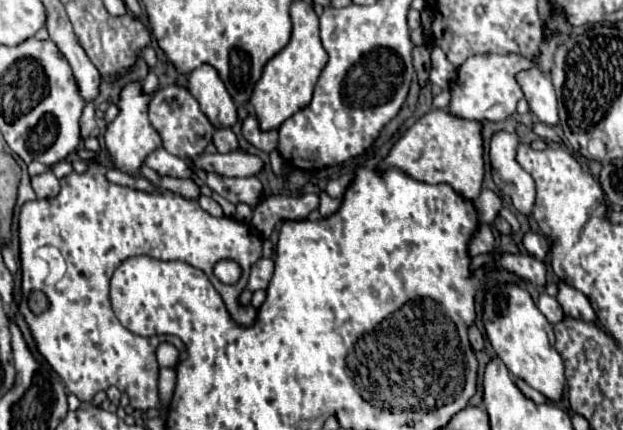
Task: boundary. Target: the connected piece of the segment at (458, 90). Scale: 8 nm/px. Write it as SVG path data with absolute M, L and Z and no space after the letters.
M493 53L475 55L467 59L459 67L457 79L449 89L451 103L447 111L467 121L505 121L515 113L515 105L523 97L523 91L515 81L515 73L523 71L523 67L533 67L533 61L523 59L519 55L493 55Z

